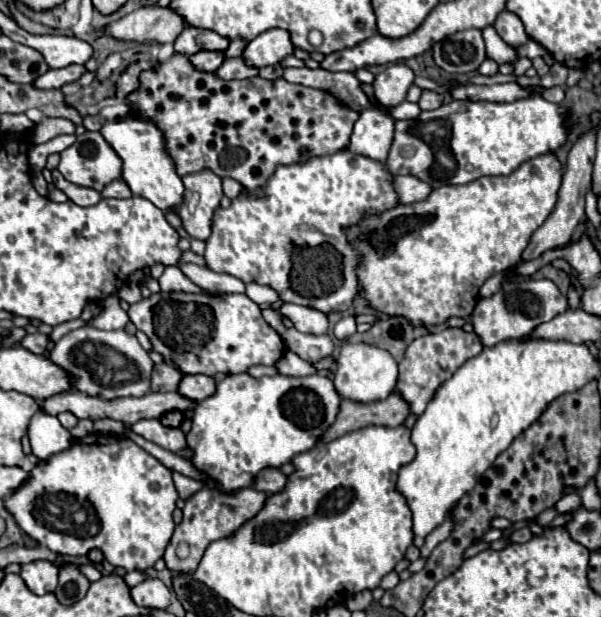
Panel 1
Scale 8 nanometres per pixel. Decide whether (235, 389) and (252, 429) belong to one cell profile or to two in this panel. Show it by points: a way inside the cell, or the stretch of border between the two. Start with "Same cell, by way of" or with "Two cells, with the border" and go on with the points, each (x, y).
Same cell, by way of (243, 408)

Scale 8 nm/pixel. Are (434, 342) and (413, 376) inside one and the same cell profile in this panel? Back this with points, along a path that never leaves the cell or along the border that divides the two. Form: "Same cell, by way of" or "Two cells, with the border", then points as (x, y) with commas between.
Same cell, by way of (424, 358)

